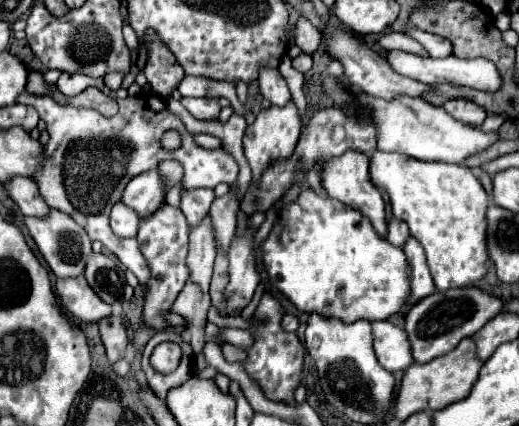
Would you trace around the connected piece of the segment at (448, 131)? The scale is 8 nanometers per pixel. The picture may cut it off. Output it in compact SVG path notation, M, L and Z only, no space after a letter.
M362 92L356 98L362 102L364 108L370 110L370 114L374 118L374 124L378 128L378 150L382 150L382 152L402 152L402 154L412 156L412 158L422 160L422 162L454 162L454 164L464 164L466 158L488 150L494 142L500 140L498 132L488 132L486 134L486 132L482 132L476 126L458 122L442 106L432 106L432 104L428 104L424 100L410 100L410 96L404 96L402 100L386 102L386 100L378 100L374 96L366 96Z

